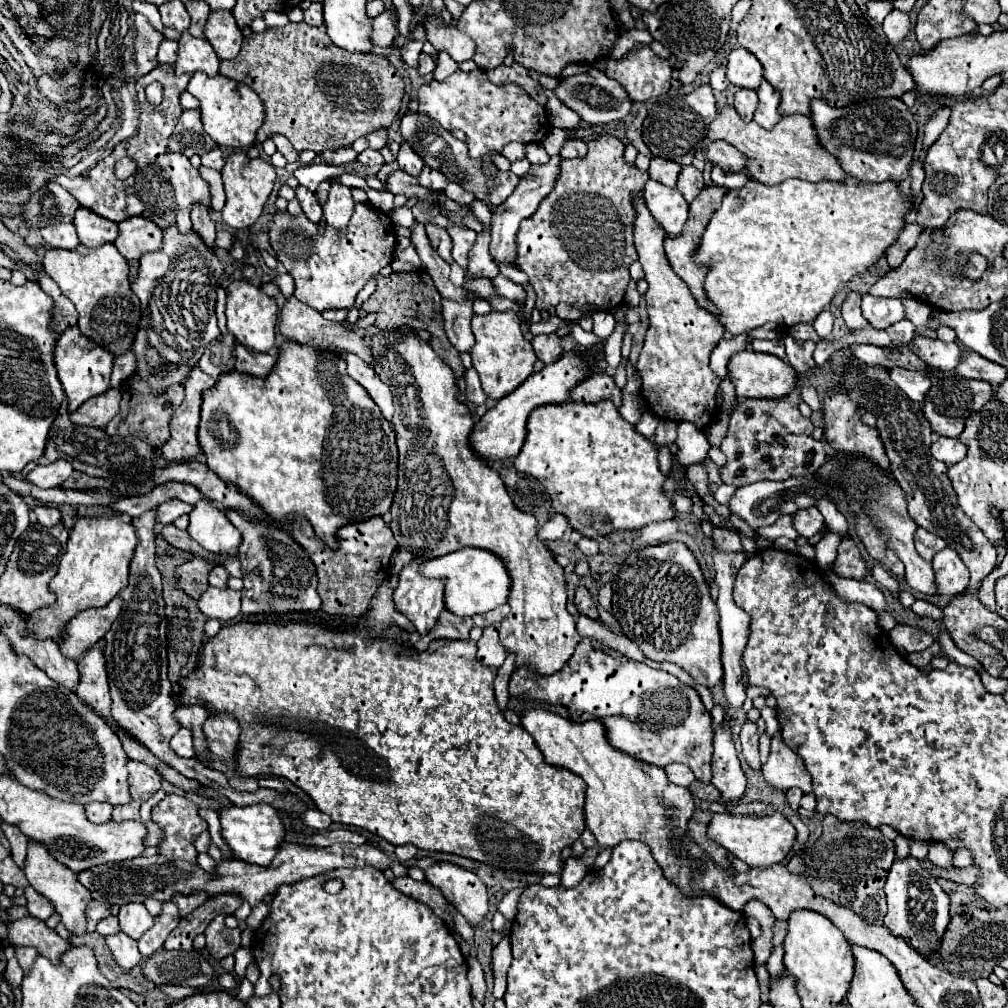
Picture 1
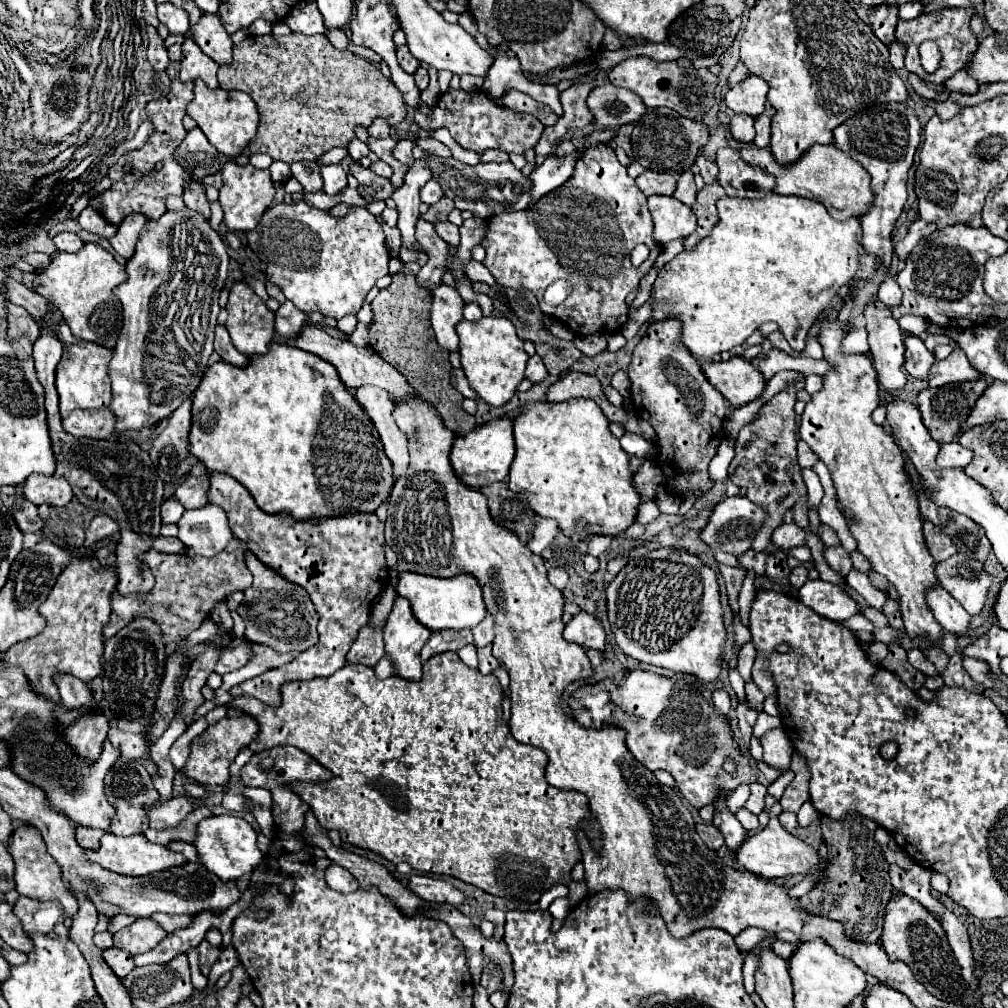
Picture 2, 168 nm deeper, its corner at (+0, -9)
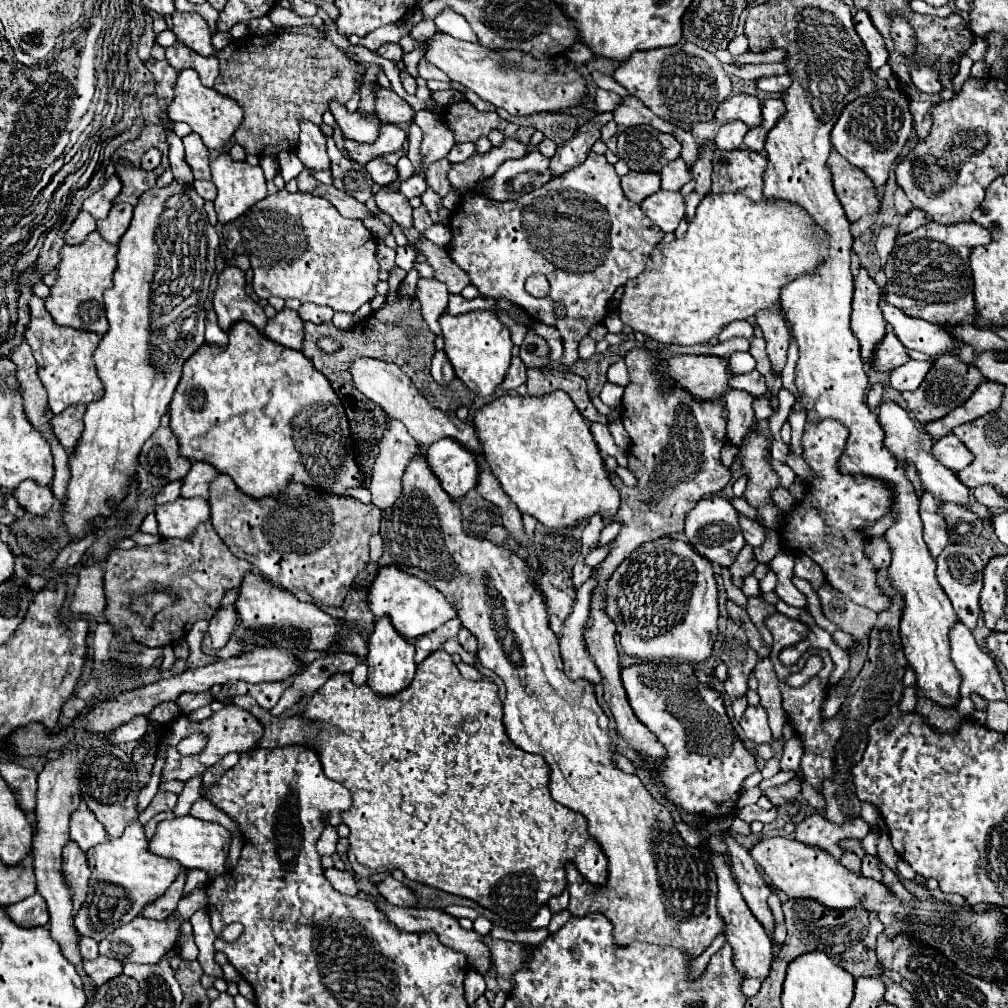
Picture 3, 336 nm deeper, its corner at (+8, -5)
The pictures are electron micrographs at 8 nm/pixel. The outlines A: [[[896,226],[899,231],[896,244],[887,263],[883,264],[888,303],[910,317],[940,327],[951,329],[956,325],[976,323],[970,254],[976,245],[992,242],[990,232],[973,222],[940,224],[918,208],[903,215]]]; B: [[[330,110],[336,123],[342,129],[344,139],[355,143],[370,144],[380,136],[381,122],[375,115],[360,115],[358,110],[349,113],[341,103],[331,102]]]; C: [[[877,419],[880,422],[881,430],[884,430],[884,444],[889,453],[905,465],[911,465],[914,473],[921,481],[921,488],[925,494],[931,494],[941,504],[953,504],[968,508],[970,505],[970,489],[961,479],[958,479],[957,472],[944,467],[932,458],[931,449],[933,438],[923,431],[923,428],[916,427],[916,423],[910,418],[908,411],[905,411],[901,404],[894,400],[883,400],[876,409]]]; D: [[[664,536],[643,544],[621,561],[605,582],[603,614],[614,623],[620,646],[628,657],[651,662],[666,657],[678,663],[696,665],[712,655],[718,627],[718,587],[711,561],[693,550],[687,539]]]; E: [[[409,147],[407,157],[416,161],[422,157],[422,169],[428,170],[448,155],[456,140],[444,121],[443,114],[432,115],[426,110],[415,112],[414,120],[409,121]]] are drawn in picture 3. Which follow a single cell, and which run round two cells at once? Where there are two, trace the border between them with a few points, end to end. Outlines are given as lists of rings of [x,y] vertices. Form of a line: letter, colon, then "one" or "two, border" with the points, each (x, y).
A: two, border (932, 220), (909, 232), (898, 235)
B: one
C: one
D: one
E: two, border (413, 121), (422, 134), (418, 152), (420, 156)

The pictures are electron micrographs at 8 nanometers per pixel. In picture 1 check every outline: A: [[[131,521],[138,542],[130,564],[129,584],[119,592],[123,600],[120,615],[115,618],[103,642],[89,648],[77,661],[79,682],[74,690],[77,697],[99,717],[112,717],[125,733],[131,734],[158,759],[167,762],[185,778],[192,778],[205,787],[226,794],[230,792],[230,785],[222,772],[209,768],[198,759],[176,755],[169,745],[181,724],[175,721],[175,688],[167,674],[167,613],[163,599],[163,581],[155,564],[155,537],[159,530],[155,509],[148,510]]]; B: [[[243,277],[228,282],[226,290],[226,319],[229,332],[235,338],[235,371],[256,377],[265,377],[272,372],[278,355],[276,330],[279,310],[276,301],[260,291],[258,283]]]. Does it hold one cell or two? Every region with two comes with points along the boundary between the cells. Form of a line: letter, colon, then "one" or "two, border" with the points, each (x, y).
A: two, border (103, 641), (102, 650), (111, 700), (111, 716)
B: two, border (235, 341), (237, 340), (254, 353), (275, 352)

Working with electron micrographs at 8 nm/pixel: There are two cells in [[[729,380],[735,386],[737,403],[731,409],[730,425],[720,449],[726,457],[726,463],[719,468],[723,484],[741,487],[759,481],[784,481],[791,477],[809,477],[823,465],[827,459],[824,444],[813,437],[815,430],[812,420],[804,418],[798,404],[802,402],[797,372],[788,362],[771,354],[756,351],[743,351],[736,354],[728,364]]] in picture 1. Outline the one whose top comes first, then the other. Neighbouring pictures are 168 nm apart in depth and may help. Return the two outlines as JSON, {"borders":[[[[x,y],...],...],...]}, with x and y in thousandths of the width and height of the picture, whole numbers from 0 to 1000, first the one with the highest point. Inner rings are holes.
{"borders":[[[[750,348],[733,349],[724,357],[722,367],[723,377],[729,383],[733,396],[774,397],[793,386],[790,367],[776,355],[765,351]]],[[[787,388],[774,397],[764,396],[731,396],[729,406],[725,406],[724,422],[720,435],[714,445],[720,453],[720,459],[713,464],[717,480],[735,483],[753,477],[778,477],[785,473],[803,473],[816,461],[820,455],[817,440],[807,434],[809,427],[806,417],[798,415],[792,401],[796,399],[795,389]]]]}

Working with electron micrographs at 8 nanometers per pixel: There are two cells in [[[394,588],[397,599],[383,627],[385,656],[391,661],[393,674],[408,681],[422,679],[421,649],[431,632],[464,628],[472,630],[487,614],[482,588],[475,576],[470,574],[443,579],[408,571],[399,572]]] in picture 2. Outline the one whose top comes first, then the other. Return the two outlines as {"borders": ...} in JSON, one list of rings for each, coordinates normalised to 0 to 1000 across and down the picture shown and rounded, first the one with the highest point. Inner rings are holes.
{"borders":[[[[396,567],[394,577],[391,578],[393,591],[407,597],[409,610],[413,616],[421,619],[427,627],[439,625],[455,625],[472,622],[483,606],[478,591],[478,583],[471,571],[456,569],[446,574],[417,570],[409,567]]],[[[394,592],[380,622],[382,651],[390,661],[390,669],[405,676],[419,674],[418,644],[428,627],[415,618],[407,597]]]]}

